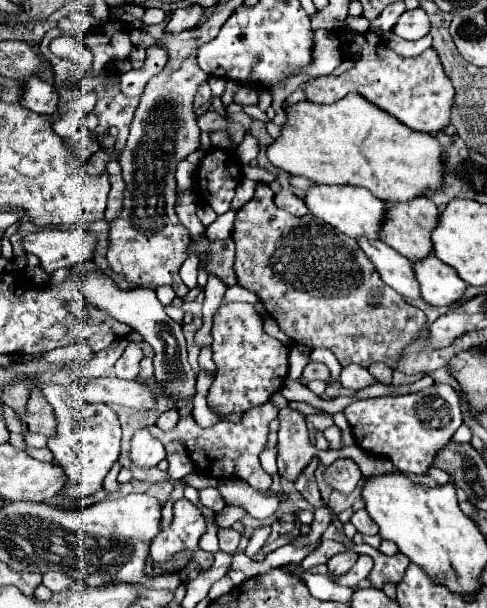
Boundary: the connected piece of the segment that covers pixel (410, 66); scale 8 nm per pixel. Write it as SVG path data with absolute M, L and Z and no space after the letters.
M340 30L338 34L342 56L352 60L354 66L340 76L318 76L306 82L306 98L318 104L332 104L350 92L358 92L368 102L388 112L404 126L418 132L438 132L450 122L450 106L454 102L454 86L444 72L440 56L434 48L424 50L420 56L404 58L382 42L380 34Z

